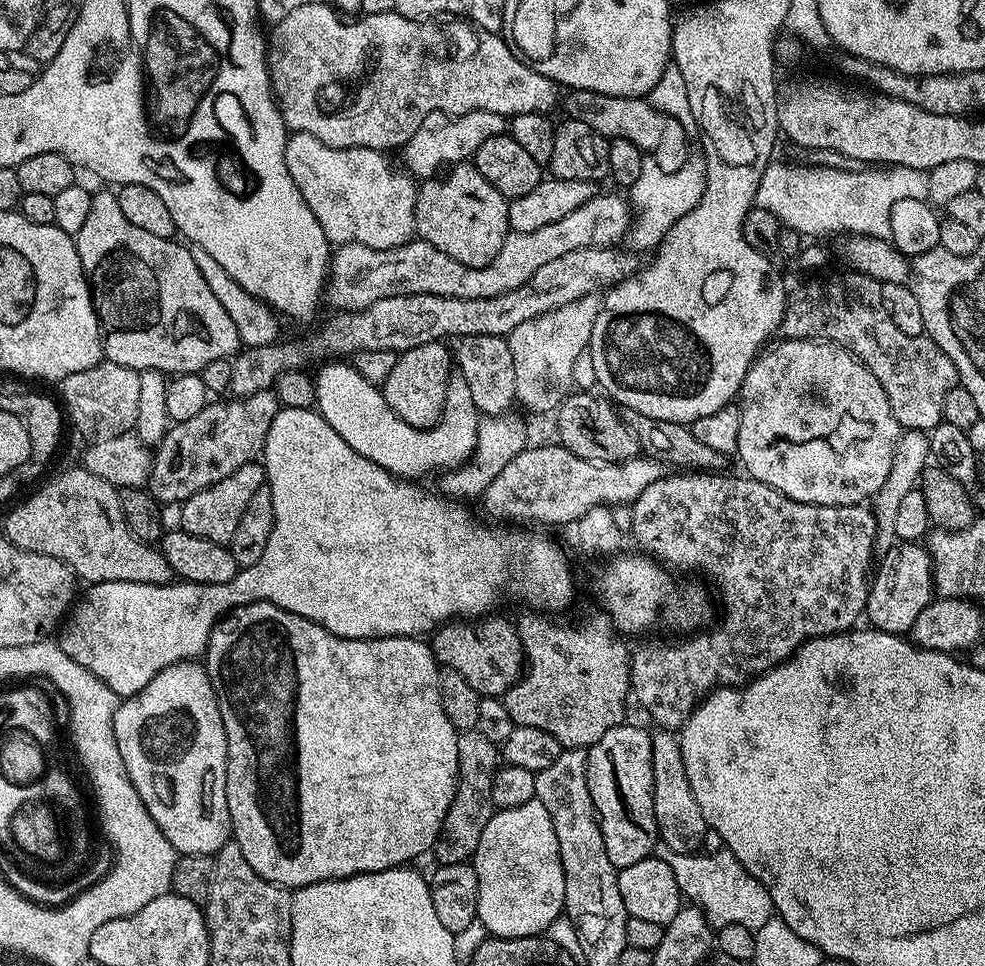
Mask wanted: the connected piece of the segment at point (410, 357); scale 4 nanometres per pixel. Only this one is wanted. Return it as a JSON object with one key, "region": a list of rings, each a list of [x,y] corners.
{"region":[[[435,340],[422,346],[414,346],[397,355],[394,370],[390,370],[390,378],[386,378],[382,391],[384,400],[392,407],[394,414],[398,414],[398,418],[402,418],[402,422],[415,428],[432,428],[435,424],[440,423],[440,415],[446,402],[447,380],[452,377],[454,371],[454,356],[450,348],[447,348],[448,346],[447,343]]]}

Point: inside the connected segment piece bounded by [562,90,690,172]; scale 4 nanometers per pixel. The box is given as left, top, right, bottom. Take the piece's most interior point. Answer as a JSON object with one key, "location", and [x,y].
{"location":[661,137]}

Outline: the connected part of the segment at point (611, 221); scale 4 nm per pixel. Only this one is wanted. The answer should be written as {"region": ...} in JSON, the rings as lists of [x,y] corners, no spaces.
{"region":[[[594,194],[578,210],[566,214],[559,222],[550,222],[550,226],[542,226],[529,232],[509,231],[502,242],[502,250],[486,266],[462,266],[462,262],[454,262],[450,254],[442,254],[442,250],[434,250],[425,240],[413,238],[408,243],[397,248],[374,250],[361,244],[342,244],[331,253],[330,271],[326,281],[326,300],[333,304],[333,309],[341,312],[362,310],[382,298],[401,296],[402,294],[438,294],[446,298],[494,298],[494,294],[506,294],[510,290],[518,290],[522,282],[530,282],[535,272],[546,266],[554,258],[562,258],[562,254],[570,254],[570,250],[583,248],[611,248],[619,245],[627,237],[628,229],[632,227],[633,209],[629,201],[620,196],[600,196]]]}

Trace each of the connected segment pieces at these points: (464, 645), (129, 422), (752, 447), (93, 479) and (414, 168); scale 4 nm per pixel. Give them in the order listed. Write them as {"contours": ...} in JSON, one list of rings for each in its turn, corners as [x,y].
{"contours":[[[[497,614],[483,618],[457,618],[431,633],[430,647],[437,664],[462,674],[481,697],[503,697],[524,674],[526,657],[517,625]]],[[[101,362],[90,366],[90,370],[78,370],[78,374],[67,376],[59,388],[64,395],[62,404],[71,427],[73,424],[88,442],[132,432],[138,418],[139,381],[140,373],[135,368],[111,362]]],[[[781,339],[779,343],[777,348],[769,347],[767,351],[757,356],[740,387],[738,403],[742,414],[742,430],[738,430],[736,456],[744,463],[743,471],[752,479],[760,480],[766,486],[798,502],[821,504],[822,506],[850,506],[871,501],[882,486],[882,482],[886,482],[886,474],[890,474],[890,466],[894,462],[894,450],[902,431],[900,423],[894,418],[894,410],[886,398],[886,390],[882,390],[878,378],[870,374],[870,370],[861,360],[857,360],[852,353],[836,344],[829,344],[822,340],[785,339]]],[[[83,466],[54,477],[33,496],[26,497],[5,518],[2,532],[14,546],[58,558],[81,581],[88,580],[89,585],[102,582],[170,584],[174,580],[163,551],[131,532],[119,505],[118,489],[98,478],[98,474],[90,474]]],[[[474,110],[461,116],[431,112],[422,122],[422,126],[418,126],[416,133],[402,146],[403,167],[416,178],[439,177],[445,170],[471,161],[482,142],[495,135],[507,133],[509,128],[510,124],[506,117],[494,114],[490,110]]]]}

